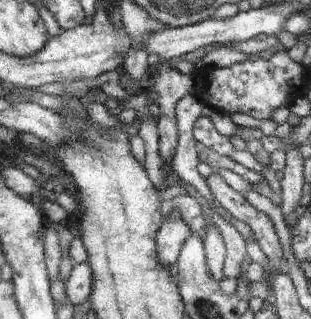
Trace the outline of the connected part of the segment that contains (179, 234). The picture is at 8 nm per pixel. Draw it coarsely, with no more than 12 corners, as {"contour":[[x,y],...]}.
{"contour":[[175,213],[158,232],[157,260],[177,264],[191,229]]}

